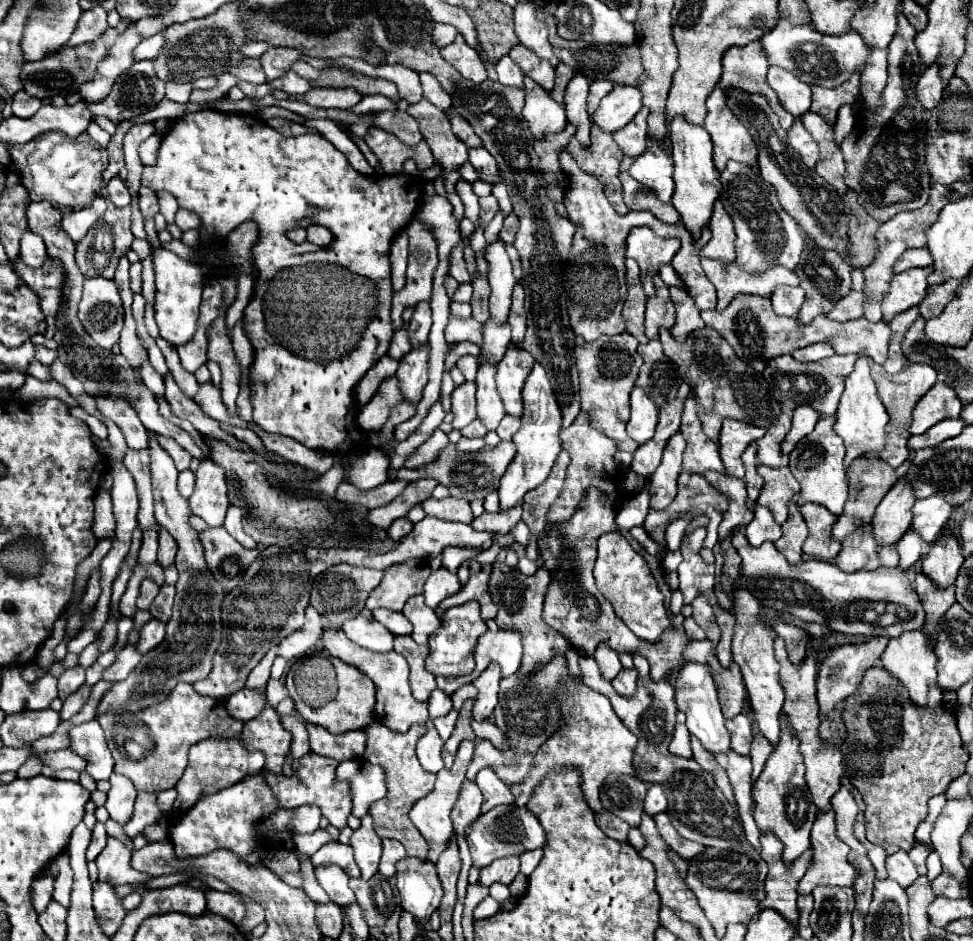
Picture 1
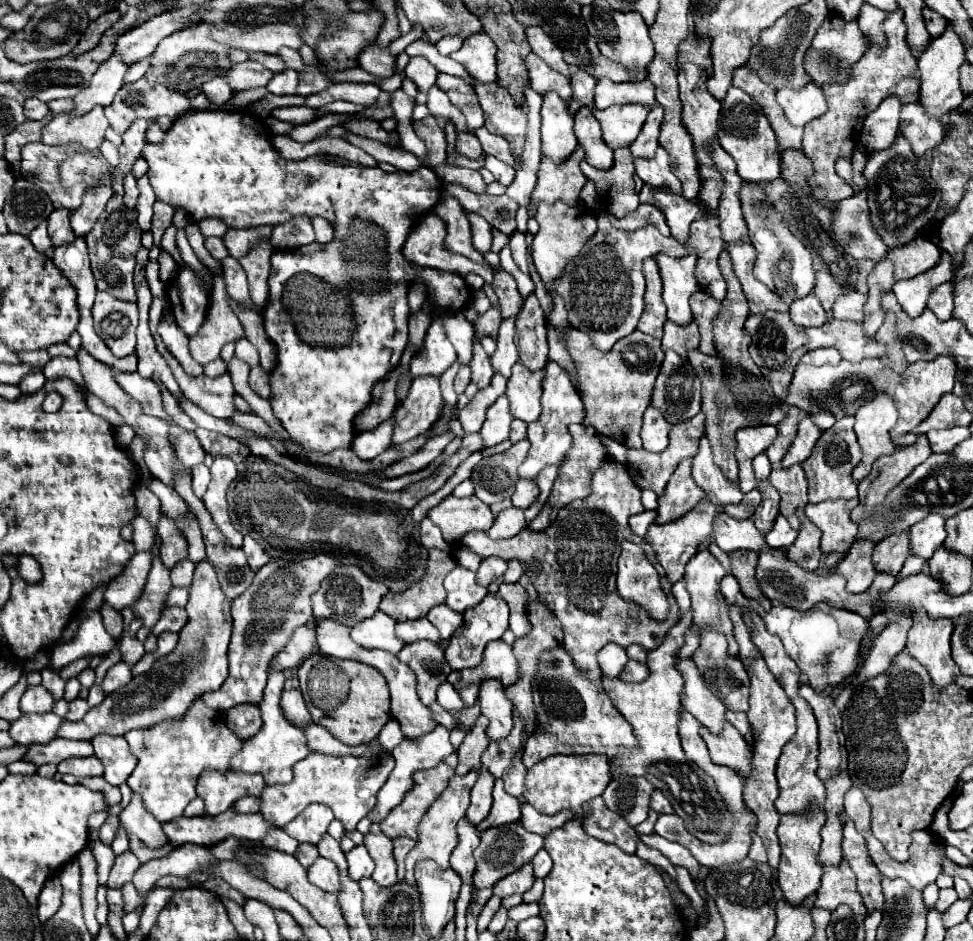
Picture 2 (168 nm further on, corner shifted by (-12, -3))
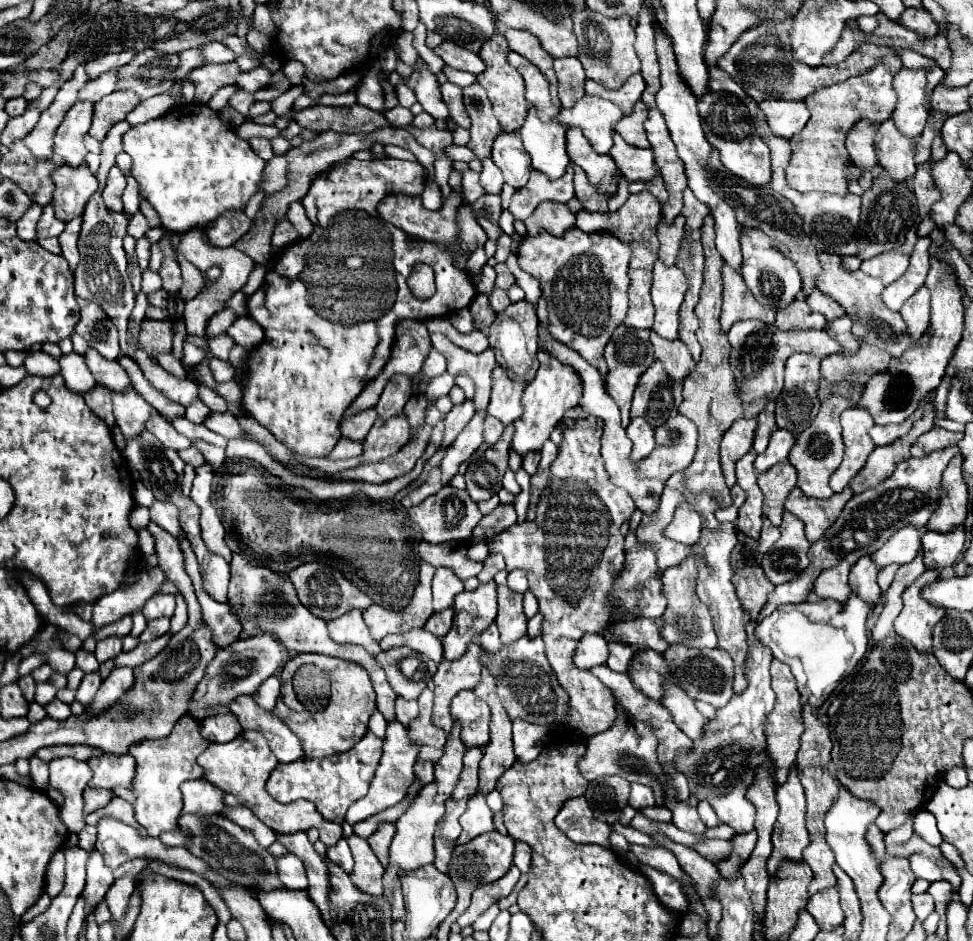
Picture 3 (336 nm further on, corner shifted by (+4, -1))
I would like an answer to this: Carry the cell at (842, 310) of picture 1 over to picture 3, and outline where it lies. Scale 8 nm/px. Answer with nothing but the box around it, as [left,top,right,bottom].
[806,288,844,322]

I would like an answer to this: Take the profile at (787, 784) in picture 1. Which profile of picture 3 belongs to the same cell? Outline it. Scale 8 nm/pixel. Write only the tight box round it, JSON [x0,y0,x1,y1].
[766,660,804,786]

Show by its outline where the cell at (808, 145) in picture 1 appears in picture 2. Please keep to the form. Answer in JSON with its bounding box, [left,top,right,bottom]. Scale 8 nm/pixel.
[802,3,920,202]

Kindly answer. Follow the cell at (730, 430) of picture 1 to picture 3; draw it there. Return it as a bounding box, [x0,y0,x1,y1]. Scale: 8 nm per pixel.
[720,418,758,488]

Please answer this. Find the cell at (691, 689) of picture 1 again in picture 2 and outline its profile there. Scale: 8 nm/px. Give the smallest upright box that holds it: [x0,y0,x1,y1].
[676,660,726,732]

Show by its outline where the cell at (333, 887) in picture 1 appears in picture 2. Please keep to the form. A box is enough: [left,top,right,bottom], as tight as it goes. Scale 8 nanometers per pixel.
[308,858,340,894]

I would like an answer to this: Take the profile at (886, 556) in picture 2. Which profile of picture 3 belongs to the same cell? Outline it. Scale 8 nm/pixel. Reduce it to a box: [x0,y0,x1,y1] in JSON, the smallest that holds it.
[850,556,882,604]

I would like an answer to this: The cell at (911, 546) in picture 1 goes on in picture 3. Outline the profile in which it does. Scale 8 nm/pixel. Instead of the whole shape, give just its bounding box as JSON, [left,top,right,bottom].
[878,564,898,592]

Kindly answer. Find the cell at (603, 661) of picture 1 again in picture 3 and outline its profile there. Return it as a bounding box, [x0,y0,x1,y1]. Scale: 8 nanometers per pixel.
[574,634,608,670]

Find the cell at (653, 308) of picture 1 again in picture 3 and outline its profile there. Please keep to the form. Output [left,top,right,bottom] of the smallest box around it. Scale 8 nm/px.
[650,330,694,380]

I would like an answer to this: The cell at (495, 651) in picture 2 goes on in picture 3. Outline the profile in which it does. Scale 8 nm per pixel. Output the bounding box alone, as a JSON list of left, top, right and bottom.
[432,644,480,730]

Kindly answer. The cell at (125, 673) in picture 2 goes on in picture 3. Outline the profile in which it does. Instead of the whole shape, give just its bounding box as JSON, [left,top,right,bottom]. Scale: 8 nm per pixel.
[76,672,102,706]

